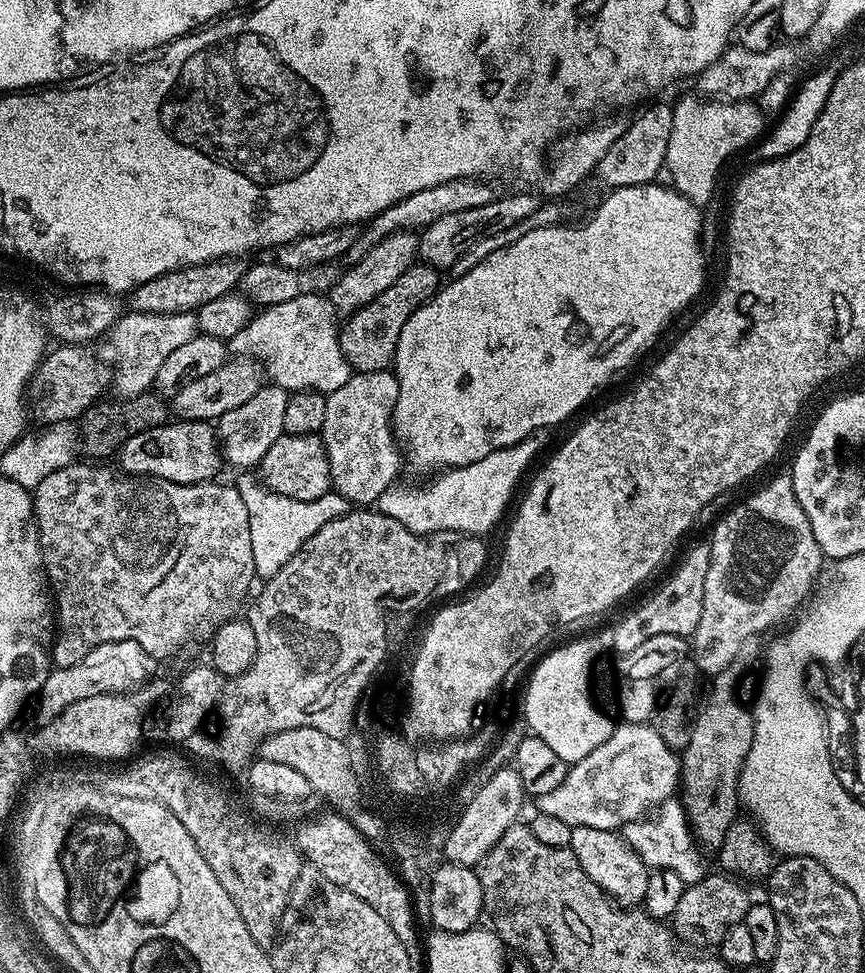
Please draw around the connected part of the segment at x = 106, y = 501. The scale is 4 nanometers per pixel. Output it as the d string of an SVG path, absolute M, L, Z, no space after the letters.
M91 463L67 464L62 470L54 470L50 478L42 478L42 482L34 490L34 507L36 509L36 528L40 531L40 547L43 550L43 564L52 587L53 597L57 596L86 596L108 598L108 642L133 640L144 652L152 658L168 656L179 646L192 628L204 628L207 624L219 625L233 615L232 612L240 604L240 596L249 595L248 587L252 584L252 575L258 572L250 542L250 504L244 501L244 496L236 488L221 482L207 484L175 484L169 480L159 480L153 476L129 476L117 474L108 466L93 466Z

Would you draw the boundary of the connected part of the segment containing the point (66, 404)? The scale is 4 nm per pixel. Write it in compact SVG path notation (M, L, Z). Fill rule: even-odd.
M59 345L57 349L52 349L45 355L30 385L30 398L34 400L32 405L33 417L40 420L40 424L47 426L50 424L64 424L77 421L84 415L86 409L93 407L103 396L102 392L112 382L111 369L104 368L100 370L96 364L93 354L89 351L87 345Z

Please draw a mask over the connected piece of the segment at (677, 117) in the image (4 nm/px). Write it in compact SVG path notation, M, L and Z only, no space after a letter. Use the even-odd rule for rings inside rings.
M693 96L673 105L674 125L667 146L665 169L672 176L673 188L696 207L704 208L714 194L724 162L763 135L766 116L755 101L717 101Z

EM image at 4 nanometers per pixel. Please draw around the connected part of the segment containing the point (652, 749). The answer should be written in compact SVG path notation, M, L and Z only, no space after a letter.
M620 722L598 750L569 767L558 790L535 797L534 804L539 811L562 818L572 829L594 826L594 830L620 830L630 822L647 817L657 806L669 803L681 784L681 757L660 736L659 727L648 722Z

